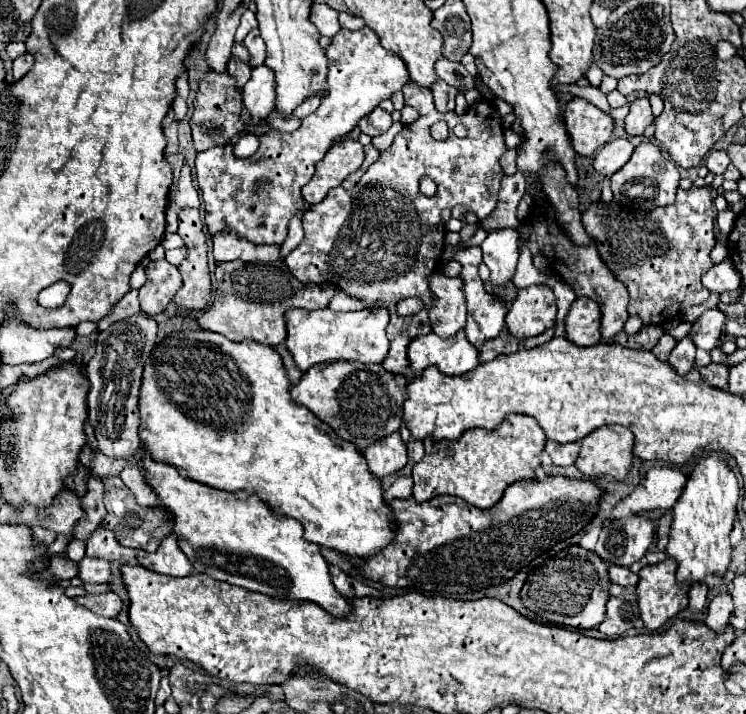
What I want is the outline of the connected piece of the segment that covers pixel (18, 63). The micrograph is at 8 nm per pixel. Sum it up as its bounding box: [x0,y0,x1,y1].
[12,54,34,80]

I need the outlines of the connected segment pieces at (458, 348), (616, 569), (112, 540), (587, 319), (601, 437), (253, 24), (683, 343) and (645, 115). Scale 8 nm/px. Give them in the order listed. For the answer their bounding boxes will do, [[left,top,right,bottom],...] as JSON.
[[408,330,480,376],[608,564,638,590],[86,526,136,564],[566,298,602,346],[576,426,634,482],[234,10,258,42],[668,334,696,374],[626,98,654,136]]

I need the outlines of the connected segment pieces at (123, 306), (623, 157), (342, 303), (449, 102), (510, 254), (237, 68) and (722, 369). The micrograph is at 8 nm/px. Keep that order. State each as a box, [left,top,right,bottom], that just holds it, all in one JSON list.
[[98,290,140,330],[594,138,634,176],[328,290,362,312],[430,80,458,112],[482,228,518,286],[228,60,252,90],[700,362,728,390]]

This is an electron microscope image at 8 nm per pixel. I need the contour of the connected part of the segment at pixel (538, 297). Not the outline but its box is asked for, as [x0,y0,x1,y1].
[506,286,556,340]

